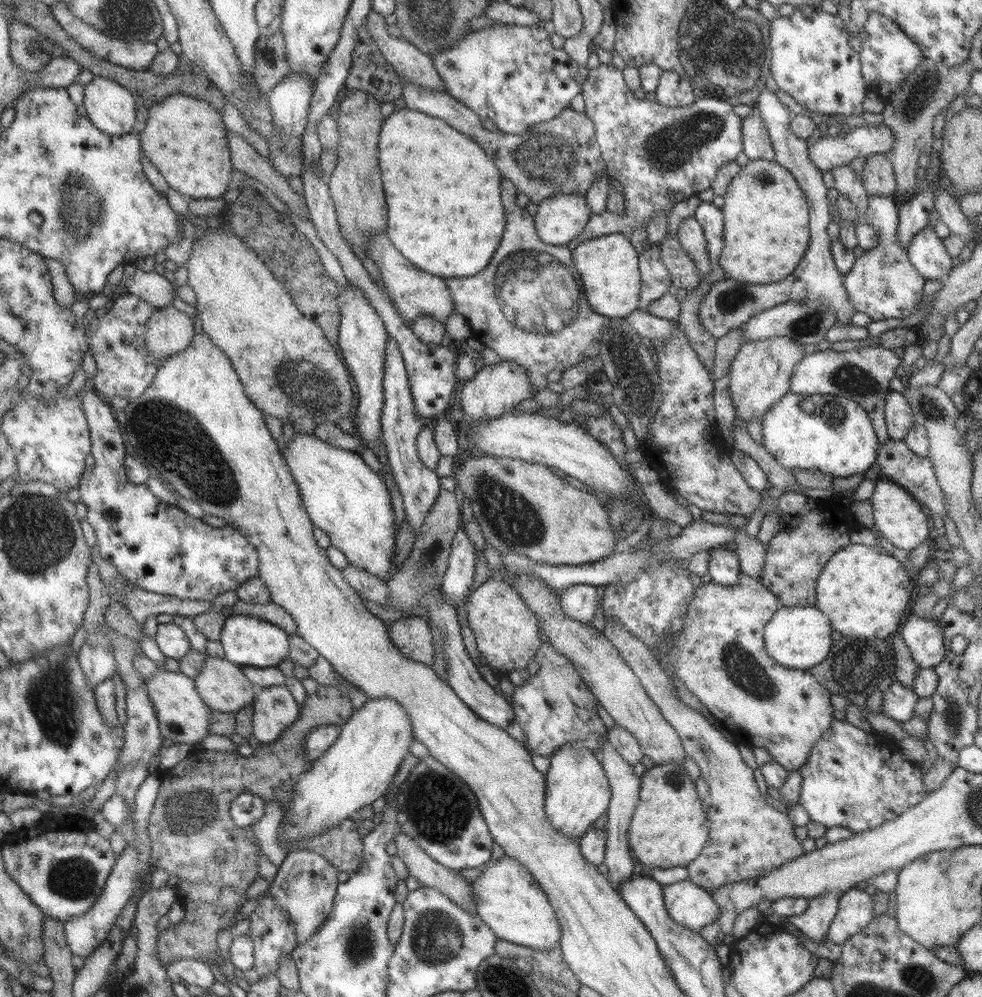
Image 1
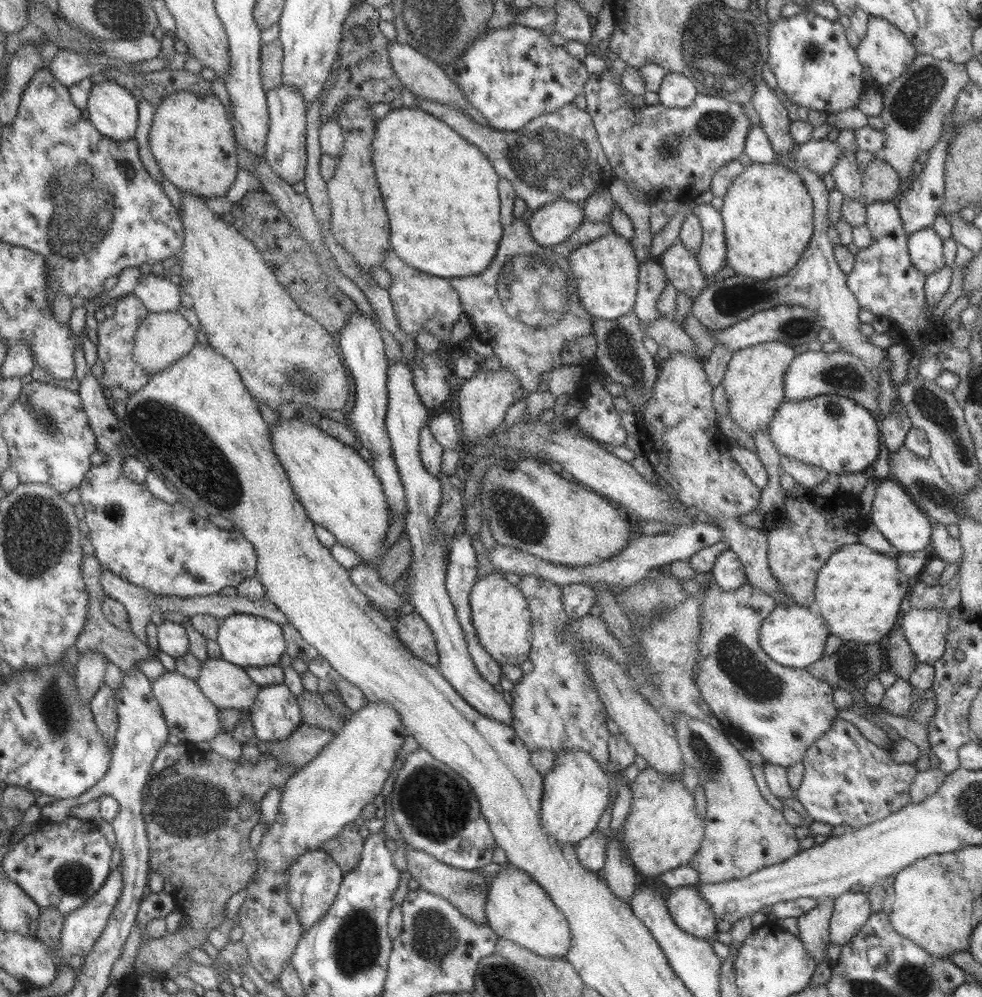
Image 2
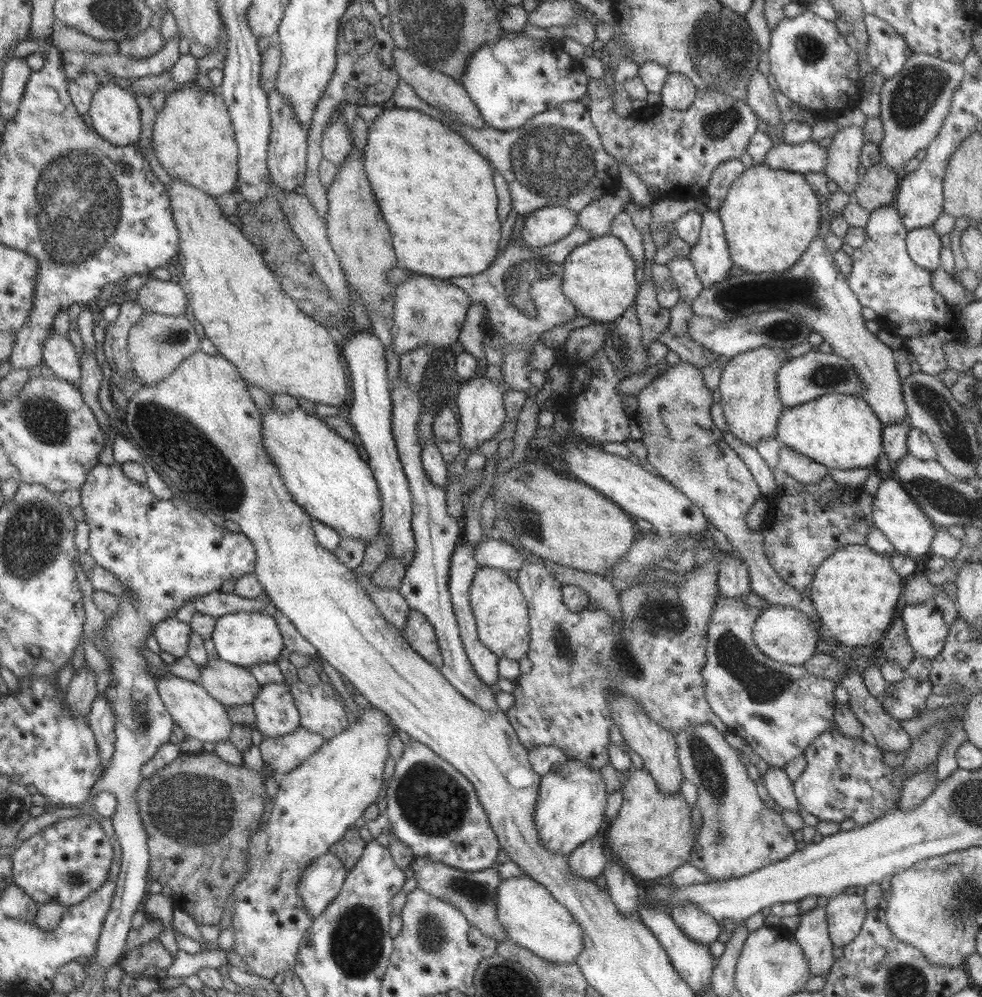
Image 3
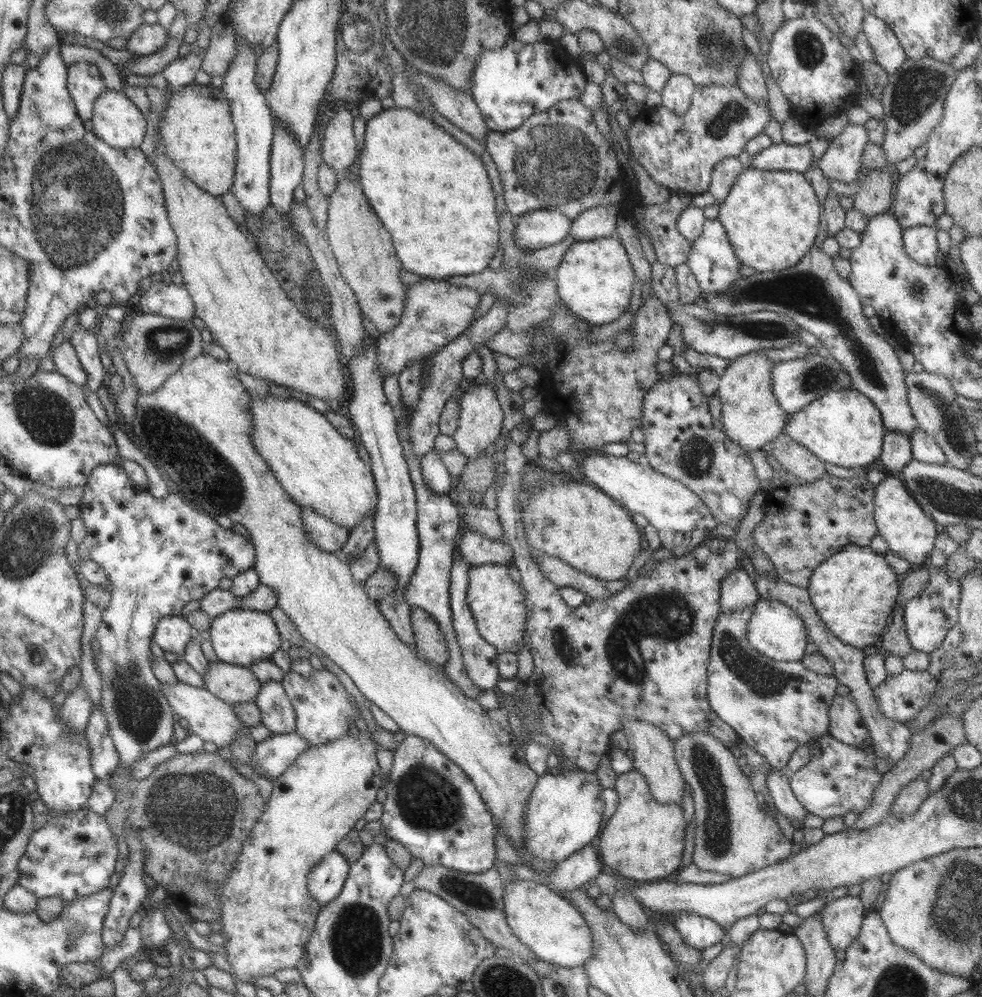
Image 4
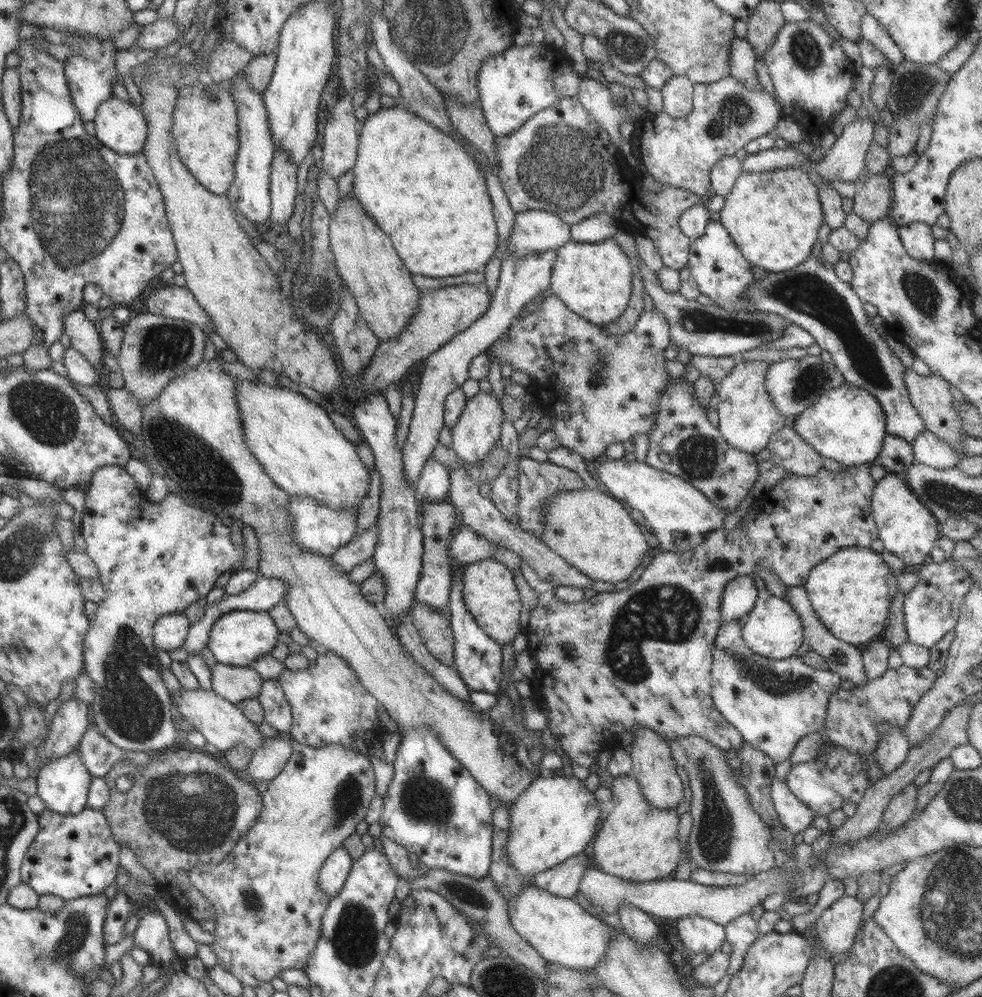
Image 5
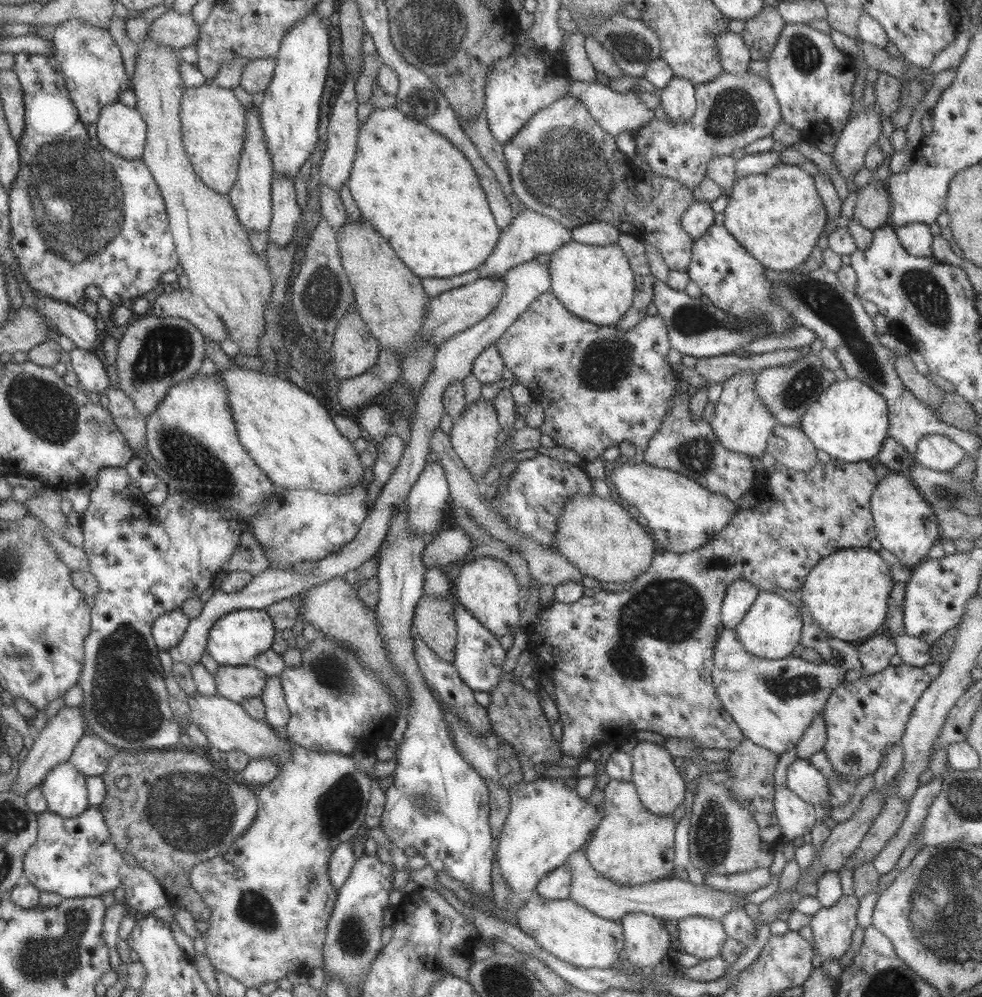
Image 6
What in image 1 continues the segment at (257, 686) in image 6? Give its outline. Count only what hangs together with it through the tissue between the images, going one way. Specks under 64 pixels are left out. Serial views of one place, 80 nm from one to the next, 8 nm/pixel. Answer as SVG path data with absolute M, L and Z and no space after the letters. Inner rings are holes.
M206 656L201 671L192 680L201 700L215 712L236 713L253 702L257 693L238 665L224 658Z

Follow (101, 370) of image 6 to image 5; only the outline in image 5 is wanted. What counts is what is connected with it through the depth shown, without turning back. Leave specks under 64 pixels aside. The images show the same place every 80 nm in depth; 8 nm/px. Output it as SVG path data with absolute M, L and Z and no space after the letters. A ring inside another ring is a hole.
M74 348L64 349L63 360L60 360L67 370L67 377L82 390L98 391L100 389L99 375L94 368Z

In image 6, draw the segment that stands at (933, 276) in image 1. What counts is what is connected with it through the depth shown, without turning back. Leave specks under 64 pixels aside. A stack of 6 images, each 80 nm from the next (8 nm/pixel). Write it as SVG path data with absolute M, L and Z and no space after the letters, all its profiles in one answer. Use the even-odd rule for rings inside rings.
M912 222L895 229L898 241L911 256L931 257L933 237L929 233L929 225Z

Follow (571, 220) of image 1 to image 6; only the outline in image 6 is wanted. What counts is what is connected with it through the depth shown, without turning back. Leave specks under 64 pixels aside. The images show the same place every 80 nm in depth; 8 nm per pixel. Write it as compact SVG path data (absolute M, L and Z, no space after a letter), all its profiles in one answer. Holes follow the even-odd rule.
M523 209L514 215L509 226L500 230L500 235L493 247L492 253L489 254L485 262L477 270L481 277L488 278L491 273L499 277L509 267L534 260L537 254L550 255L569 241L571 241L570 229L566 226L547 215Z

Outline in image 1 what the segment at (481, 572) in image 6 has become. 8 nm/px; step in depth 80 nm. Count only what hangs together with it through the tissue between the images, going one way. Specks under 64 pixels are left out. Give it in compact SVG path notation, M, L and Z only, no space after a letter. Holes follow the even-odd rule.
M490 577L471 592L464 605L476 650L486 664L495 669L500 677L507 676L513 670L526 670L542 640L534 614L516 591L502 579Z

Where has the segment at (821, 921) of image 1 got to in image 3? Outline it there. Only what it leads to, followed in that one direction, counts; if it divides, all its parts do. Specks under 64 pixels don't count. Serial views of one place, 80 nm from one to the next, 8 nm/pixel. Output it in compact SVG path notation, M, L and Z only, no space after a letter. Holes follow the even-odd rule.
M816 906L800 916L799 925L791 932L809 963L811 976L826 975L835 960L826 919L825 906Z

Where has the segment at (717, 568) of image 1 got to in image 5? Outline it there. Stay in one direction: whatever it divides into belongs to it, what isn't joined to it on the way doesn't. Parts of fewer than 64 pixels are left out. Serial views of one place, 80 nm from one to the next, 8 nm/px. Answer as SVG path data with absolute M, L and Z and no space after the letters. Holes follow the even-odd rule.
M736 576L723 587L718 609L722 622L744 618L757 600L757 588L750 576Z

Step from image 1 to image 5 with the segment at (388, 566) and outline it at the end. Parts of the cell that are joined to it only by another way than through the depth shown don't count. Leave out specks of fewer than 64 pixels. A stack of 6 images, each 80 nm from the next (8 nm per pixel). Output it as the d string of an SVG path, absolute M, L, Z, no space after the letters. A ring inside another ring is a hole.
M235 378L235 380L238 382L237 389L235 389L235 398L237 398L237 406L239 406L239 416L241 416L241 430L243 430L243 442L245 442L245 445L249 447L249 452L253 454L253 458L261 464L261 468L263 468L263 472L269 476L269 478L272 479L272 481L275 483L275 486L277 488L280 488L283 490L283 492L286 492L290 497L291 496L312 496L314 500L317 500L318 502L321 502L323 506L326 506L327 508L332 508L333 510L354 510L354 508L358 508L358 506L361 504L361 501L367 496L369 487L370 487L370 479L369 479L369 472L367 468L363 465L363 462L360 462L359 458L357 457L357 454L355 453L355 449L357 446L355 446L353 443L351 443L349 440L345 439L334 427L331 423L331 420L329 419L329 413L328 410L323 410L323 407L317 406L313 404L313 402L307 400L304 398L303 395L301 395L299 392L290 392L289 390L284 389L283 387L277 385L277 388L275 387L269 387L265 383L258 383L257 380L255 383L249 382L249 381L239 381Z

